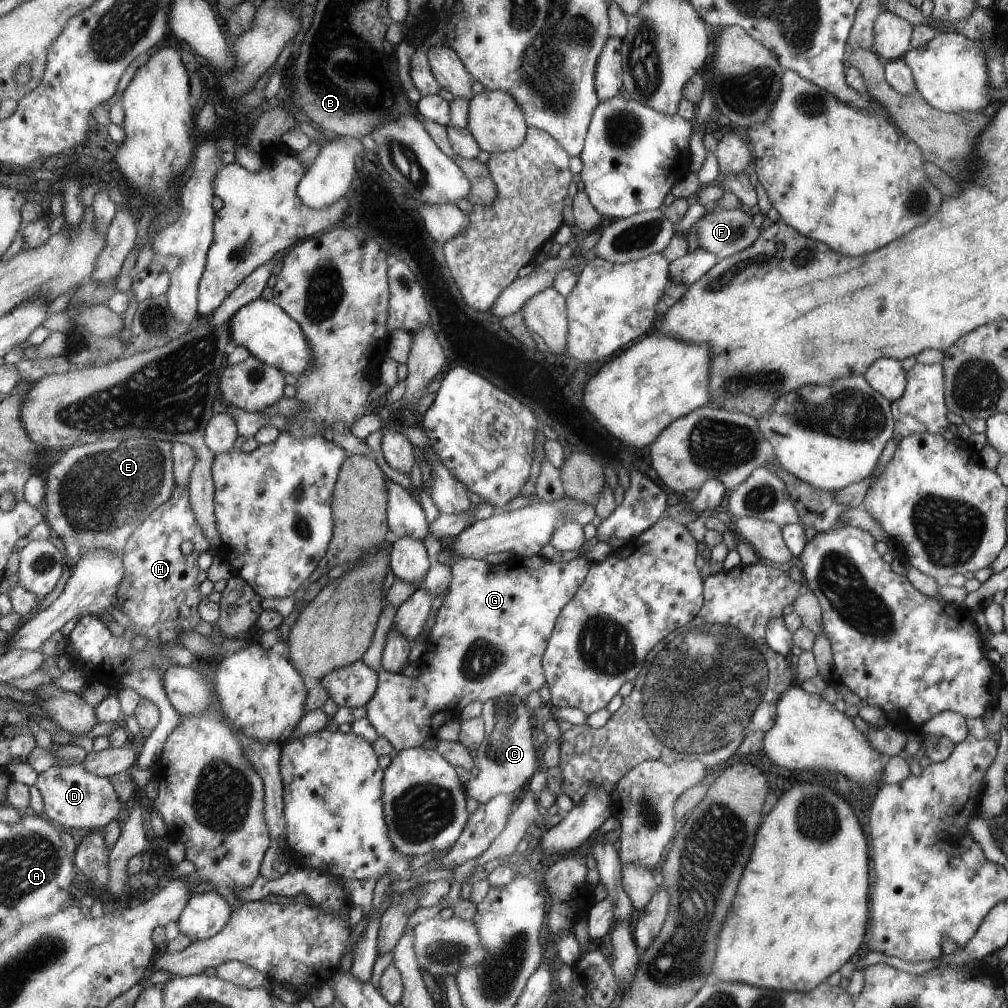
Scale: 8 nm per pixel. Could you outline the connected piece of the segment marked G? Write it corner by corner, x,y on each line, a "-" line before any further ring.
518,556
510,557
503,563
490,565
482,558
455,558
451,563
450,572
451,580
444,590
444,597
440,607
438,608
434,620
434,624
429,630
426,639
426,646
419,658
417,666
420,670
416,678
405,677
401,673
389,672
387,670
379,670
377,672
377,686
373,696
364,704
366,710
366,719
375,729
380,738
387,739
393,749
400,751
411,747
420,747
424,740
436,736
437,731
449,719
458,720
460,713
465,705
471,701
479,701
480,703
487,701
493,697
501,695
519,694
523,701
526,694
532,690
539,690
546,684
543,678
543,654
547,648
548,638
553,630
555,619
559,611
571,600
576,590
580,588
581,582
588,574
588,566
590,565
586,557
577,556
569,561
552,562
549,559
538,559
536,561
523,560

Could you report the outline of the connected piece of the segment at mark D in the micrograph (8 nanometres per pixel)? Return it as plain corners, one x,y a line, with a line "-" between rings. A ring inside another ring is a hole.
55,764
51,768
43,771
37,776
35,786
39,788
44,796
45,810
43,814
51,821
58,822
63,828
81,828
81,830
97,830
107,826
111,820
115,820
121,810
123,801
119,798
119,793
114,787
113,781
107,777
101,777
88,771
83,765
63,765

